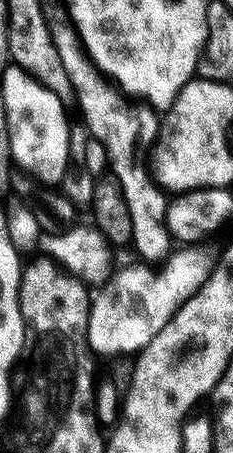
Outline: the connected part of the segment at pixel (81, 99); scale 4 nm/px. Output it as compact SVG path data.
M63 20L62 22L54 21L51 29L53 43L55 48L59 48L63 68L67 68L67 76L73 85L75 106L81 109L80 121L84 122L89 129L90 138L99 140L105 145L105 151L109 157L108 169L119 180L123 188L123 196L127 196L127 208L131 208L131 228L133 229L132 249L137 249L145 257L142 259L146 263L164 263L171 254L171 247L169 248L171 235L165 226L167 194L162 187L157 185L152 173L146 169L147 151L156 143L159 133L158 115L149 108L124 110L121 107L122 97L105 87L107 85L105 76L83 53L72 25Z

